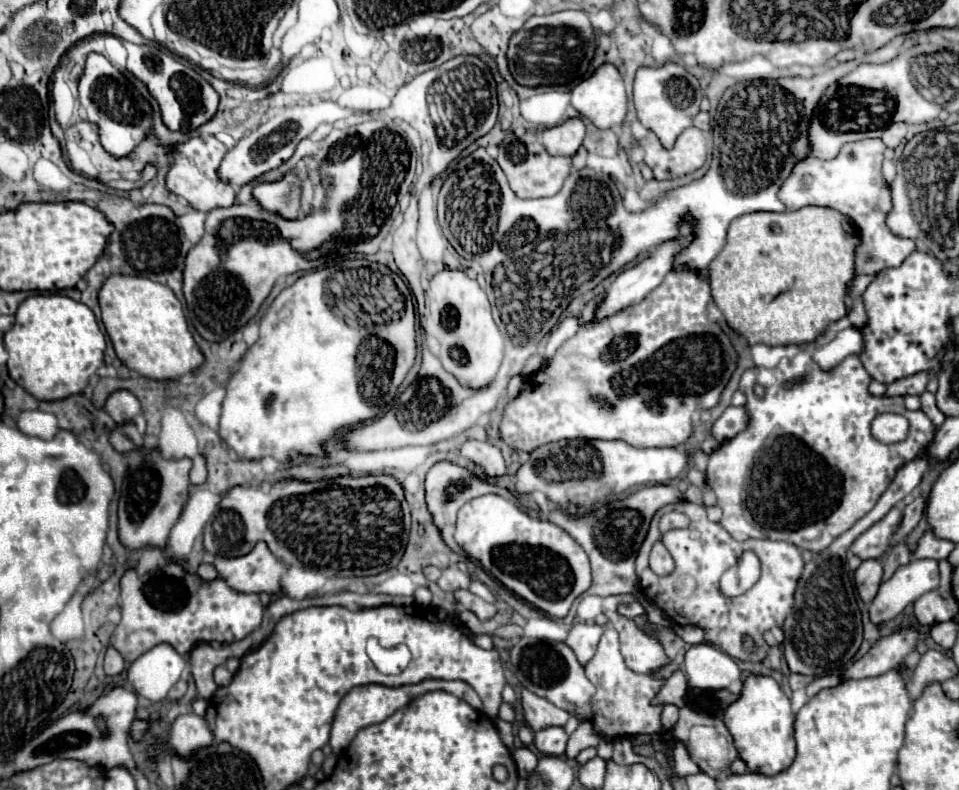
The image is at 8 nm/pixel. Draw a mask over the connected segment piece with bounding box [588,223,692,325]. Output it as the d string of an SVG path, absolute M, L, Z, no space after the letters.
M682 223L680 225L680 239L674 239L674 241L666 241L666 243L662 243L662 245L658 245L656 249L654 249L654 253L650 253L650 257L648 259L644 259L644 261L640 261L638 265L634 265L632 269L626 269L626 271L622 271L616 279L614 279L614 283L610 285L610 289L608 289L608 293L606 293L606 299L600 303L600 305L596 305L596 311L594 311L594 321L590 321L588 325L592 325L592 323L596 323L596 321L600 321L600 319L604 319L604 317L610 317L610 315L616 315L618 311L622 311L622 309L626 309L628 305L636 305L636 303L640 303L652 289L656 289L660 283L662 283L662 279L664 279L664 275L668 273L668 271L672 271L672 261L674 261L674 257L692 241L692 225L690 223Z

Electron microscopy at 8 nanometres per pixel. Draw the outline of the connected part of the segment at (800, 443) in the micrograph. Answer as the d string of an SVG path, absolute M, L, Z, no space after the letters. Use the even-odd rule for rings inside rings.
M800 351L794 359L782 359L780 365L776 369L766 369L766 367L752 367L748 369L742 379L740 379L740 389L746 393L748 401L746 401L746 409L748 409L748 415L750 415L750 423L748 427L738 433L736 437L732 437L730 441L724 441L708 459L708 469L706 469L706 483L708 487L716 493L718 497L718 507L722 507L724 515L722 515L722 521L720 525L738 541L746 541L746 539L772 539L772 541L786 541L786 543L792 543L800 549L808 549L812 553L822 553L838 535L842 535L844 531L848 531L860 517L864 517L872 507L874 503L878 501L878 497L886 491L886 487L890 485L890 481L894 479L896 471L906 465L908 461L914 461L922 449L926 449L926 445L934 439L934 433L936 433L936 427L930 423L930 419L922 413L922 411L908 411L904 407L904 399L902 397L874 397L870 395L868 391L868 385L870 385L870 375L866 373L864 365L860 365L860 359L856 355L850 355L846 357L838 367L834 367L832 371L822 371L814 361L812 357L808 355L808 351ZM786 381L792 381L794 385L784 389L784 383ZM754 385L764 385L766 393L764 397L756 397L754 393ZM884 411L894 411L894 413L902 413L908 417L910 421L910 433L908 433L908 439L906 441L900 441L900 443L892 443L892 445L882 445L880 441L876 441L870 433L870 421L884 413Z

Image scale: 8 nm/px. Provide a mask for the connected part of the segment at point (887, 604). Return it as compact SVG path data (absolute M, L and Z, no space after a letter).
M914 559L908 565L900 567L892 579L880 585L876 599L870 605L870 621L874 625L886 623L900 615L906 605L922 597L924 593L938 589L940 571L938 561L932 559Z

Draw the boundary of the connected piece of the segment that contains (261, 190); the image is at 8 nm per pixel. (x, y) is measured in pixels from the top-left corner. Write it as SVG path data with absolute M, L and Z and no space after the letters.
M288 173L282 181L260 183L254 187L254 197L268 211L278 211L286 219L304 217L310 207L302 203L302 183L296 173Z

